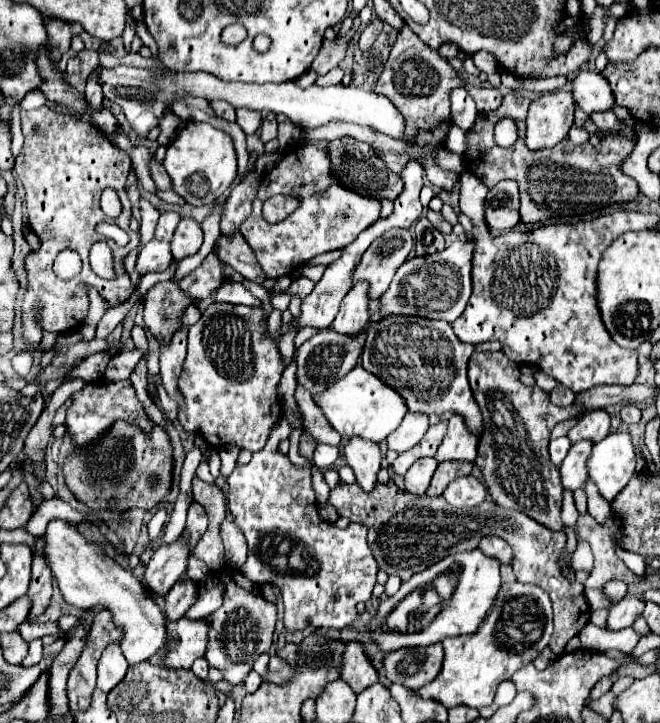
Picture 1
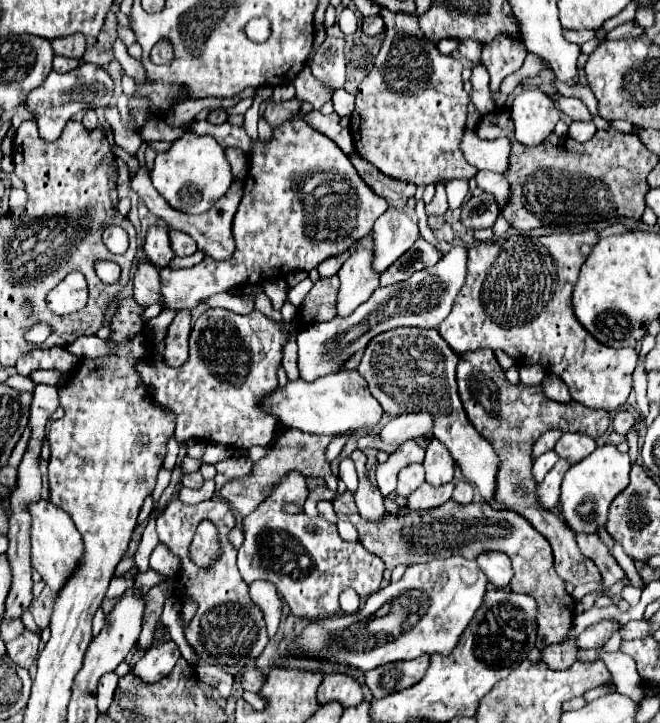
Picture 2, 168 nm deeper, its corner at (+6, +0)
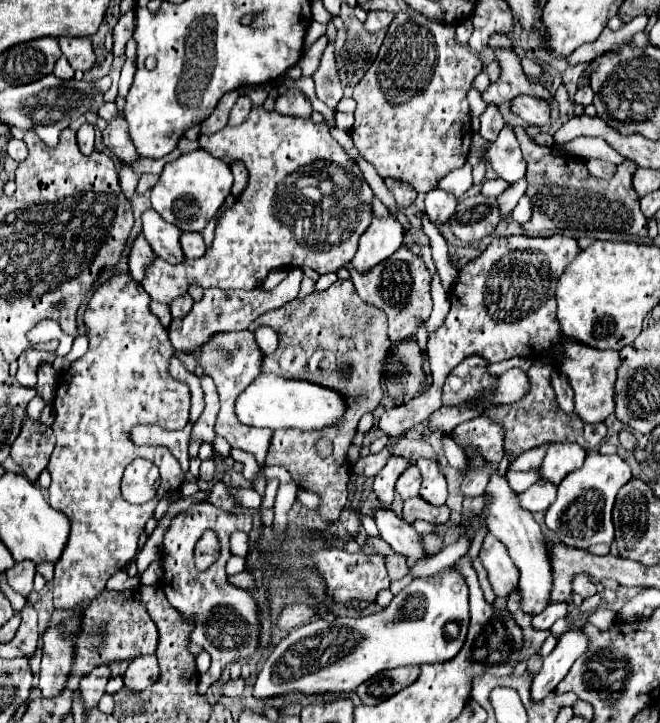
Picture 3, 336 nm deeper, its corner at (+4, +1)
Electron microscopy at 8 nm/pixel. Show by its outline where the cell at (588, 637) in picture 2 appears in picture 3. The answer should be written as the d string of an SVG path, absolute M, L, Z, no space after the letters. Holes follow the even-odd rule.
M570 630L562 634L558 646L552 650L550 656L544 658L542 670L534 676L532 682L532 698L542 700L548 692L552 692L558 682L568 674L570 666L588 650L590 638L582 630Z

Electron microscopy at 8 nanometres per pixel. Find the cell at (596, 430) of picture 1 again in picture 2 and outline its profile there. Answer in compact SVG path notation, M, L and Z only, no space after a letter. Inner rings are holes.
M564 433L554 447L556 455L560 459L566 459L570 465L576 465L578 461L582 461L594 449L596 449L596 441L582 433Z

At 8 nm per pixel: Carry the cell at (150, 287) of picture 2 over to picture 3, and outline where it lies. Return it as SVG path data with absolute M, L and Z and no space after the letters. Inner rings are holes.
M142 234L134 240L132 244L132 252L130 252L130 258L128 258L128 266L130 266L130 274L132 278L140 284L142 278L146 276L146 268L148 264L152 264L156 260L150 244L142 238Z

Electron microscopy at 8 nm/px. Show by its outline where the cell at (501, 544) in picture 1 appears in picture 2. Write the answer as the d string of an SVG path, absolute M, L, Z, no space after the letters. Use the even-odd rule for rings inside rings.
M498 551L480 553L476 561L478 561L480 569L486 573L490 585L494 585L496 589L506 589L508 587L514 571L512 571L510 559L504 553L498 553Z

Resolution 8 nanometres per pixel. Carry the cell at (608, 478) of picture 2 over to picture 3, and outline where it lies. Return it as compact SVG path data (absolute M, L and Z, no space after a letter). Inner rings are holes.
M588 452L588 458L582 468L570 472L558 484L558 498L546 510L546 526L556 534L556 540L574 546L588 548L598 542L614 542L614 524L612 524L612 506L618 490L630 482L632 470L618 456L608 456L600 452Z

